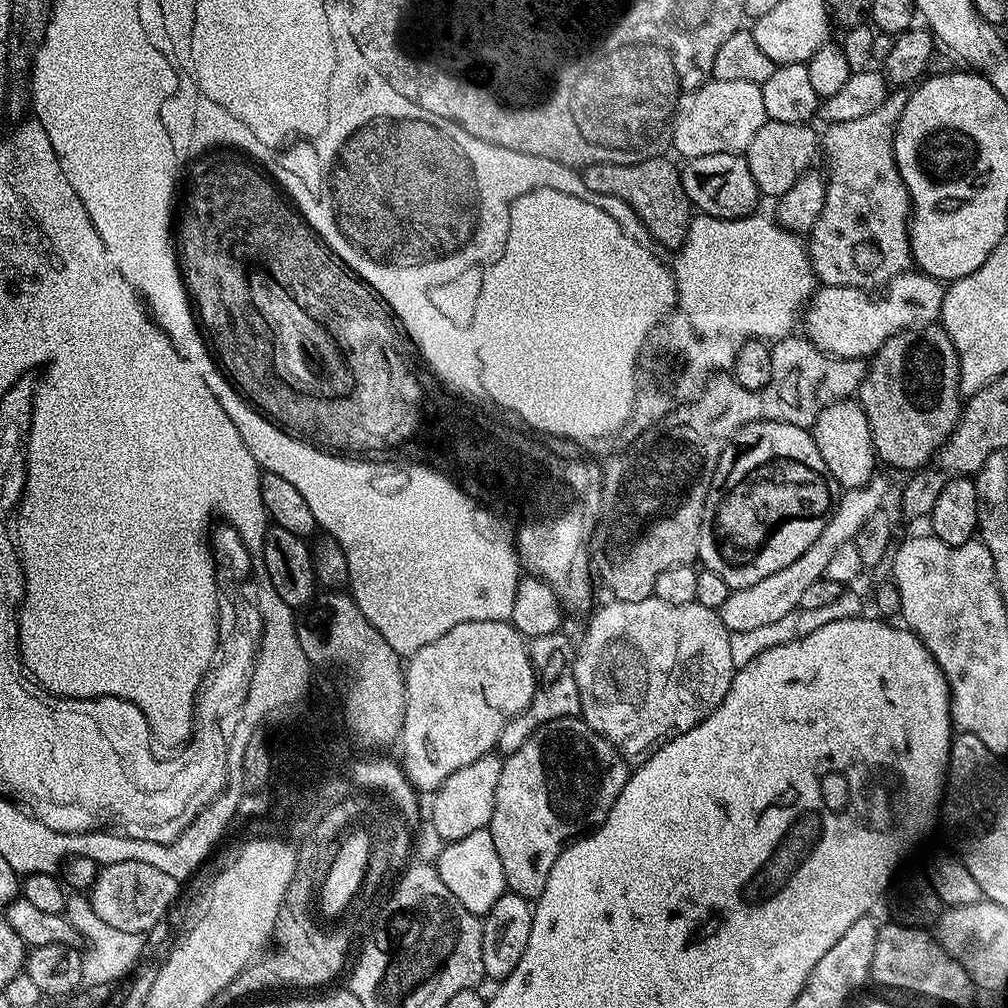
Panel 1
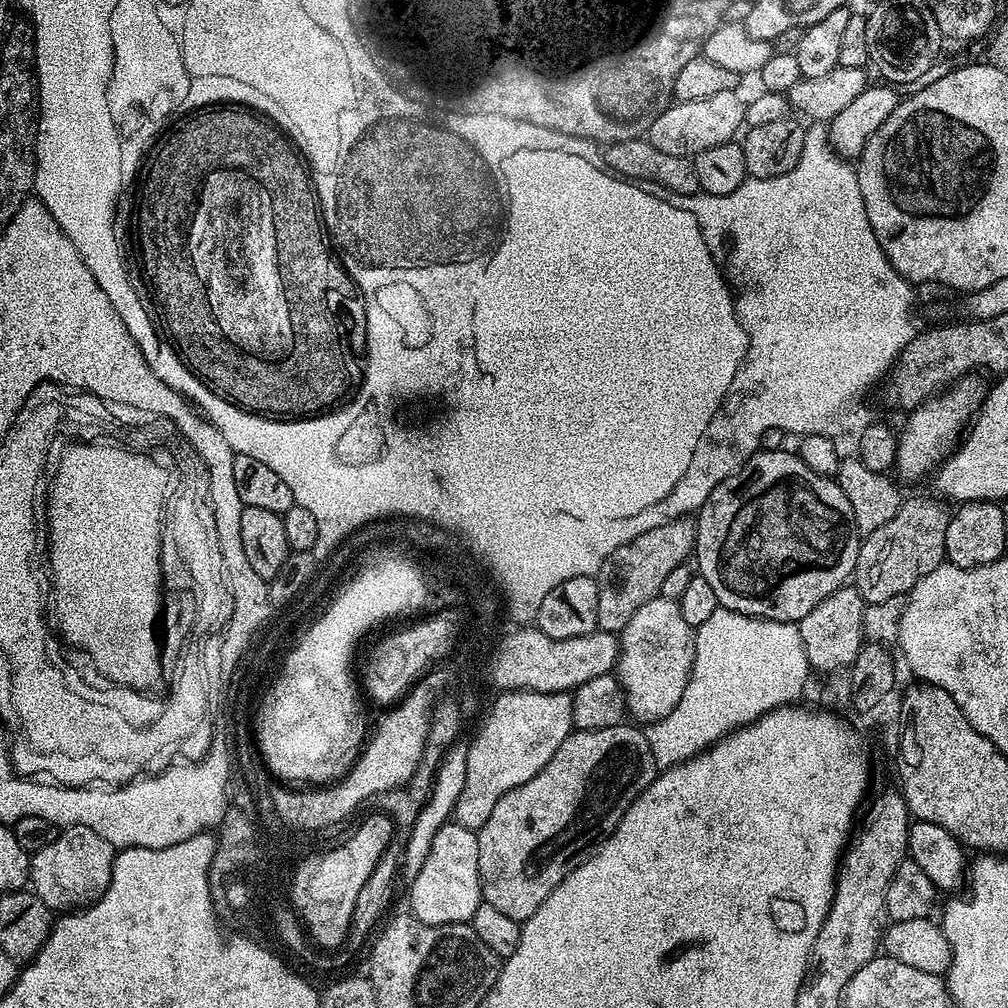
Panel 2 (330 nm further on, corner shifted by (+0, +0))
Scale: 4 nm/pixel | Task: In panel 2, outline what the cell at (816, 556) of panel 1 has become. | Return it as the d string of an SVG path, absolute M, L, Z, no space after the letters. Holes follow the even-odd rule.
M968 378L953 384L951 388L931 400L924 401L920 407L913 408L907 413L908 421L904 424L904 433L901 431L896 441L894 472L901 481L920 480L924 475L927 477L941 459L942 453L951 449L961 439L966 425L980 411L980 403L986 395L985 389L980 389L979 382L972 379L976 378Z

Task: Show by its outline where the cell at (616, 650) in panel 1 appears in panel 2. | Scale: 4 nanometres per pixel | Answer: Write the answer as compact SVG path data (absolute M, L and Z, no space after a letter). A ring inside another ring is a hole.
M658 595L650 602L646 602L646 606L638 606L638 610L634 610L626 626L618 633L618 639L620 656L616 660L614 675L620 681L624 691L627 715L633 721L651 722L670 714L670 710L678 706L678 698L682 698L682 690L686 690L686 682L692 673L694 646L696 645L694 629L688 625L686 618L682 618L679 603Z

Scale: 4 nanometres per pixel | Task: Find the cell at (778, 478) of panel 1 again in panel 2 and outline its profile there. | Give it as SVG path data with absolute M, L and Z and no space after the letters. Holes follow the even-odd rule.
M756 451L734 475L708 493L706 506L694 520L694 561L698 575L706 578L714 594L718 594L720 607L790 624L800 621L818 602L849 583L856 570L862 537L856 530L850 502L835 479L814 474L795 451L788 451Z

